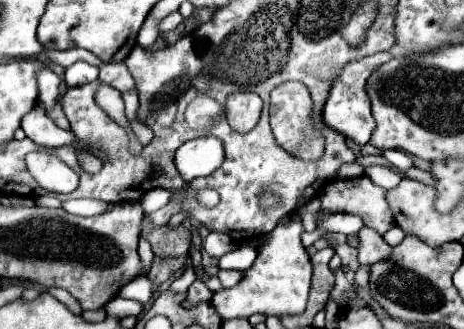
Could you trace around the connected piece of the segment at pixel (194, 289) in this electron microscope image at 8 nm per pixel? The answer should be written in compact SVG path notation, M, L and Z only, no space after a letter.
M194 281L194 283L190 285L190 289L188 289L184 307L186 307L186 309L192 309L192 307L196 307L198 303L208 303L210 299L212 299L212 291L210 291L204 283Z

